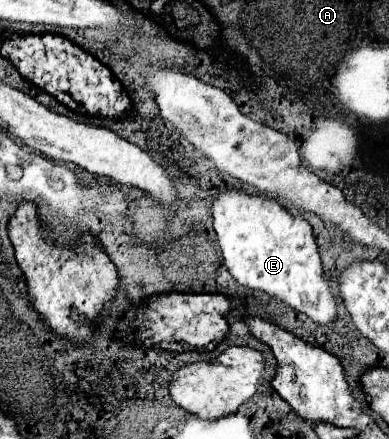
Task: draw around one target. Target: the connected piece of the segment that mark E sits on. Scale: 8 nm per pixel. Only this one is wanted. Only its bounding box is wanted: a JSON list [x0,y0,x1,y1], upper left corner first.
[213,189,337,327]

